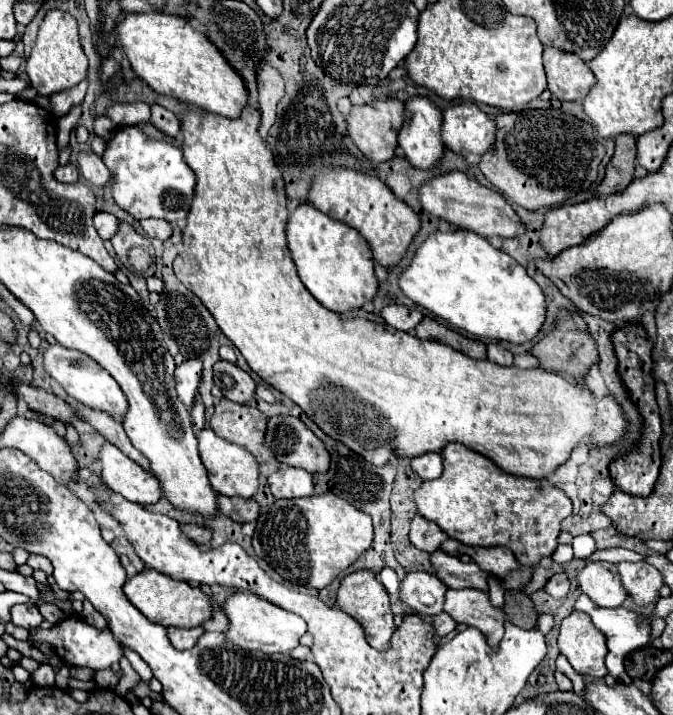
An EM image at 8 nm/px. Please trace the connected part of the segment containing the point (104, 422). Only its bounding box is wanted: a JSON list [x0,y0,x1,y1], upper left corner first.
[77,405,153,475]

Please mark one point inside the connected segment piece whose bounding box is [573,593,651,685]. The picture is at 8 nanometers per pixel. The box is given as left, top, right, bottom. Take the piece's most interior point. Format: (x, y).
(624, 635)

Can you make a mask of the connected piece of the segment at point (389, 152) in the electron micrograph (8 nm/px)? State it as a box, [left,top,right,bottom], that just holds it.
[347,99,403,163]

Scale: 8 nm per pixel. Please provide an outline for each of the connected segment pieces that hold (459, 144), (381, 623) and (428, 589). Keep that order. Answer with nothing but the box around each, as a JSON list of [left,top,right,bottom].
[[441,103,495,155],[337,569,393,651],[399,571,447,617]]

